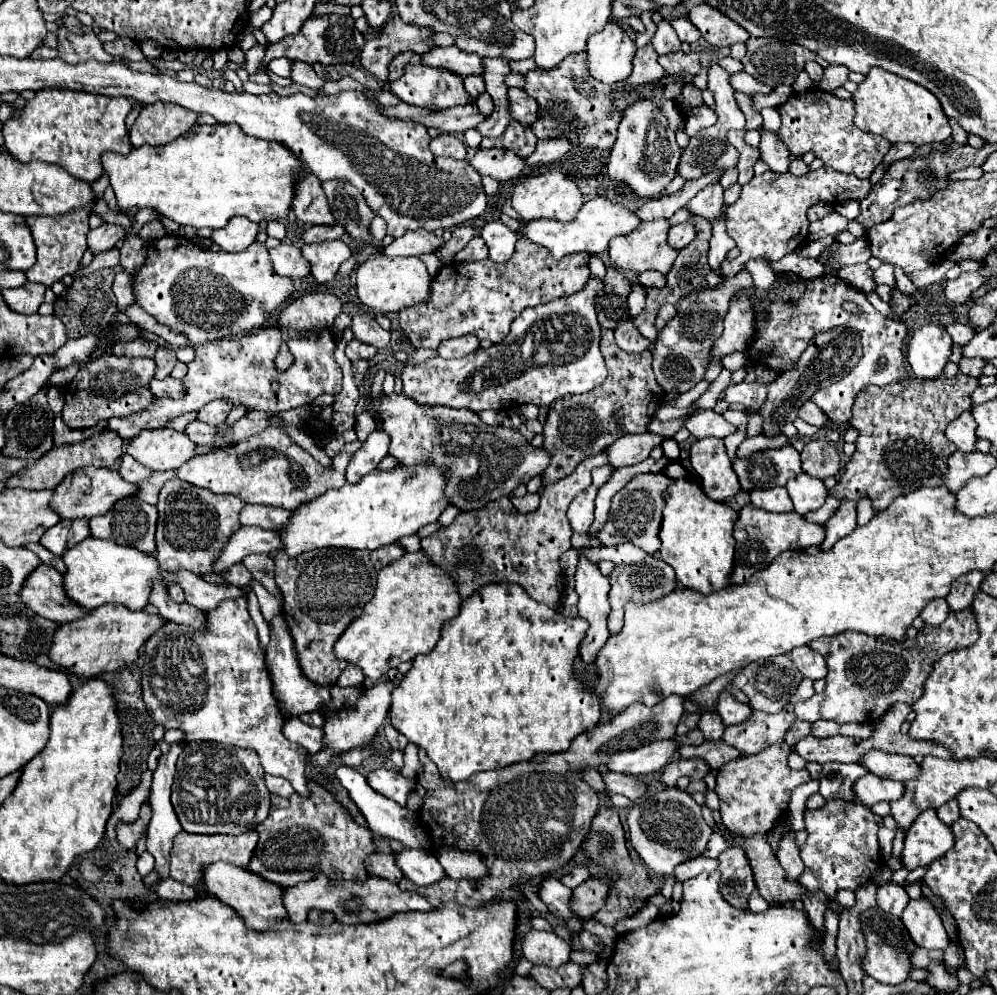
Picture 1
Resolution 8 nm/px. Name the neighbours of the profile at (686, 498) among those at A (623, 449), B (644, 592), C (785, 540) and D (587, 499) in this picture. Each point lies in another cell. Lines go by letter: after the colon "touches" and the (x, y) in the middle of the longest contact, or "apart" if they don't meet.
A: apart
B: touches (673, 570)
C: touches (734, 547)
D: apart

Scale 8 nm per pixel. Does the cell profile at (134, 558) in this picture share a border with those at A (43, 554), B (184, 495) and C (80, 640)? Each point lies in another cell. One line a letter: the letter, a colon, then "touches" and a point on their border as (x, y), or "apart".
A: touches (63, 564)
B: touches (157, 562)
C: touches (117, 604)

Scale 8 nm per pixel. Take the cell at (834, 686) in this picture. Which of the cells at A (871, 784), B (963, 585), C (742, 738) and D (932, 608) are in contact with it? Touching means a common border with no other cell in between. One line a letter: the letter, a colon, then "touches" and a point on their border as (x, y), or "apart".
A: apart
B: touches (960, 610)
C: touches (800, 701)
D: touches (941, 623)

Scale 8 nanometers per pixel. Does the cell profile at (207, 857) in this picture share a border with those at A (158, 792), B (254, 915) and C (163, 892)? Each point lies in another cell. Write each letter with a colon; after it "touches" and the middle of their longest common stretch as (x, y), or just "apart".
A: touches (170, 850)
B: touches (218, 861)
C: touches (182, 882)

